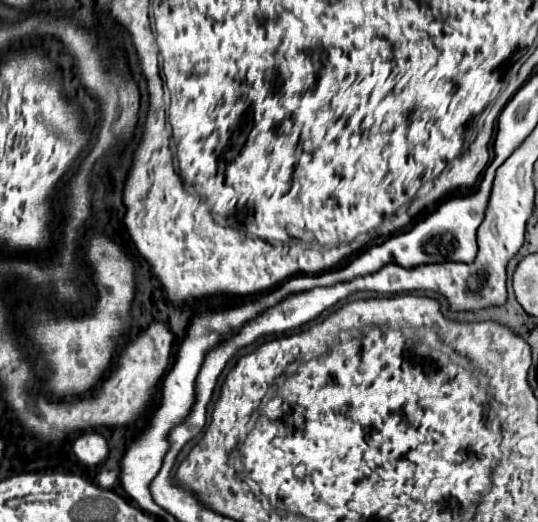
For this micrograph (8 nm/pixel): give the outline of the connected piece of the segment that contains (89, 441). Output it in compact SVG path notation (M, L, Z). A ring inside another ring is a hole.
M84 432L72 442L76 458L88 466L100 464L108 456L108 444L98 432Z

